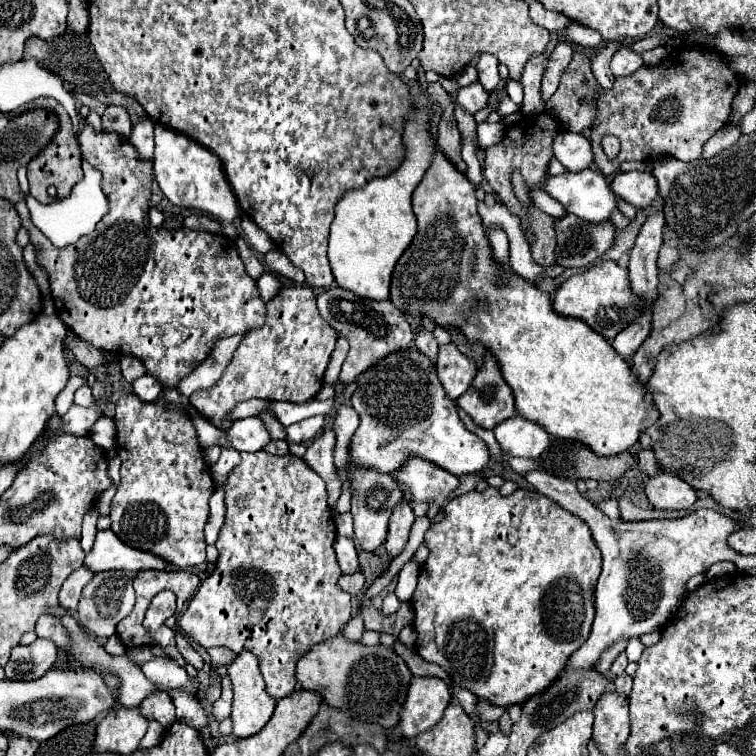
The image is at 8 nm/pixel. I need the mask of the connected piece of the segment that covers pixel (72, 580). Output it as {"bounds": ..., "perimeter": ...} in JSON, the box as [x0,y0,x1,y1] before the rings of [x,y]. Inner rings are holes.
{"bounds":[58,568,91,610],"perimeter":[[[79,568],[75,572],[71,572],[71,576],[63,582],[60,589],[58,599],[59,603],[66,610],[75,610],[79,602],[79,594],[83,590],[83,586],[91,580],[91,572],[87,572],[87,568]]]}

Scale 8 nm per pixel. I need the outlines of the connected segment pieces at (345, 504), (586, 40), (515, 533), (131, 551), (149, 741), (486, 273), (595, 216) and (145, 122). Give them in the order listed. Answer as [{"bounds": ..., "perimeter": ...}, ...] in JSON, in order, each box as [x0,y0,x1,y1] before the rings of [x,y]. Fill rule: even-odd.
[{"bounds":[335,472,351,514],"perimeter":[[[339,472],[339,478],[343,480],[343,492],[341,492],[341,496],[339,496],[337,504],[335,504],[335,512],[337,512],[337,514],[345,514],[345,512],[349,512],[349,508],[351,508],[351,492],[349,492],[347,474]]]},{"bounds":[565,22,603,48],"perimeter":[[[571,22],[565,30],[565,38],[568,43],[582,45],[589,48],[597,48],[601,46],[603,38],[599,32],[579,24],[579,22]]]},{"bounds":[411,486,601,708],"perimeter":[[[491,486],[485,488],[483,492],[471,490],[455,500],[451,500],[443,512],[445,512],[443,520],[431,524],[431,528],[425,534],[423,542],[429,548],[429,556],[427,556],[425,564],[421,566],[419,582],[411,596],[411,606],[415,612],[413,626],[419,634],[415,648],[417,648],[419,656],[423,656],[427,662],[439,664],[451,676],[451,680],[455,680],[459,686],[471,690],[475,696],[485,698],[491,704],[503,706],[503,708],[509,708],[511,704],[523,704],[527,698],[543,692],[543,688],[547,688],[563,672],[569,656],[587,640],[587,636],[591,632],[591,624],[593,624],[593,614],[595,614],[595,584],[597,584],[597,578],[601,572],[601,552],[595,546],[595,540],[593,540],[585,520],[567,512],[557,502],[553,502],[551,498],[547,498],[535,490],[517,488],[509,496],[501,496],[499,490],[491,488]]]},{"bounds":[83,530,169,572],"perimeter":[[[111,530],[97,532],[95,544],[83,562],[91,572],[103,570],[167,570],[169,564],[147,552],[123,544]]]},{"bounds":[139,720,165,748],"perimeter":[[[151,720],[151,722],[149,722],[149,730],[147,730],[147,734],[145,734],[143,740],[139,742],[139,748],[151,748],[151,746],[159,744],[161,738],[163,738],[163,732],[165,732],[165,728],[159,726],[159,724],[155,724],[155,722]]]},{"bounds":[391,150,649,456],"perimeter":[[[439,150],[425,178],[413,192],[413,212],[419,232],[395,266],[391,302],[399,310],[429,318],[439,326],[457,326],[471,342],[481,342],[489,348],[501,364],[505,382],[513,390],[517,412],[543,426],[551,436],[577,440],[597,456],[615,456],[631,450],[639,442],[643,420],[649,412],[645,386],[637,380],[629,362],[619,356],[603,336],[587,328],[581,320],[559,316],[547,292],[517,274],[503,272],[493,262],[491,246],[477,214],[475,188]]]},{"bounds":[545,168,617,224],"perimeter":[[[585,168],[583,172],[569,172],[565,170],[563,174],[559,176],[551,176],[547,174],[545,176],[545,192],[555,198],[559,204],[563,204],[563,208],[587,222],[593,222],[593,224],[599,224],[603,220],[609,220],[611,218],[611,212],[617,208],[617,202],[615,202],[615,194],[611,192],[611,188],[607,186],[605,178],[599,174],[599,172],[593,172],[593,168]]]},{"bounds":[129,116,155,160],"perimeter":[[[143,116],[137,124],[133,124],[133,130],[129,136],[131,144],[145,160],[153,160],[153,128],[155,128],[155,122],[149,116]]]}]

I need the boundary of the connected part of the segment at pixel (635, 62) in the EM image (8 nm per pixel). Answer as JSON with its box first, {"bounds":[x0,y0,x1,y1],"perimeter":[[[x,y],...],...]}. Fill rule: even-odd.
{"bounds":[611,47,644,76],"perimeter":[[[628,47],[619,48],[611,60],[613,76],[629,76],[637,68],[643,67],[644,61],[640,54],[633,52]]]}

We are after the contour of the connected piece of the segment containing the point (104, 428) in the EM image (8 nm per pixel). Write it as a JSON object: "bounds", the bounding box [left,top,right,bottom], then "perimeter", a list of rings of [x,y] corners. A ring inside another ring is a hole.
{"bounds":[91,416,115,450],"perimeter":[[[109,416],[99,418],[93,424],[93,428],[91,428],[91,436],[101,448],[105,448],[105,450],[113,448],[115,446],[115,424],[113,424],[113,418],[109,418]]]}

